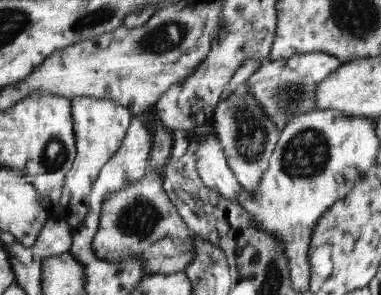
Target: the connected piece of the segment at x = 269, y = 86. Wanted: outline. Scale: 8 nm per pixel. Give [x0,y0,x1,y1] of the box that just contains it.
[244,53,340,131]

